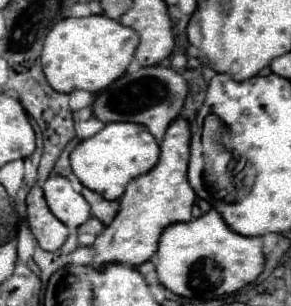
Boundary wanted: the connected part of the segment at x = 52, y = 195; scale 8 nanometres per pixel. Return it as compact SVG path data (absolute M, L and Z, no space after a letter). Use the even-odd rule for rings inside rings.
M50 175L42 185L46 203L56 219L60 219L66 227L76 229L90 217L90 205L86 199L76 193L70 181L62 175Z

